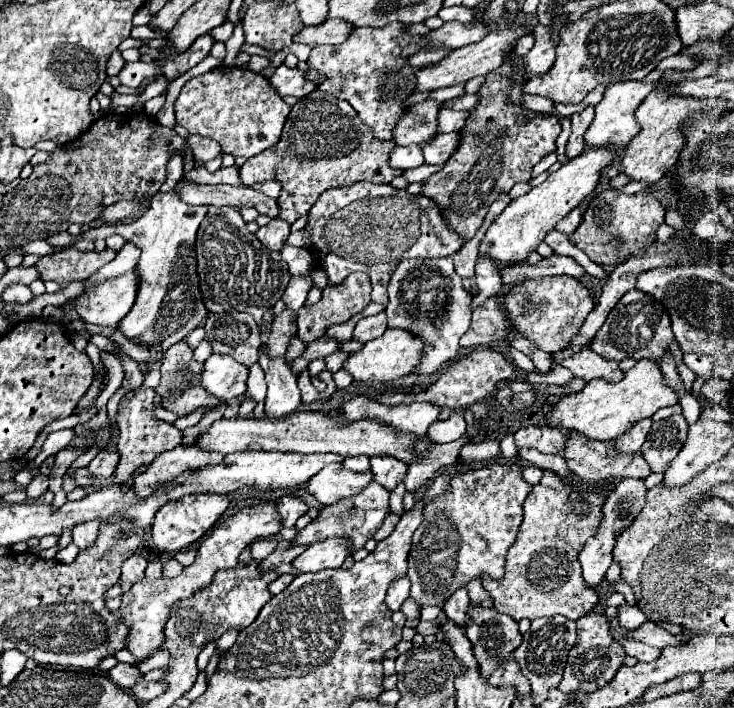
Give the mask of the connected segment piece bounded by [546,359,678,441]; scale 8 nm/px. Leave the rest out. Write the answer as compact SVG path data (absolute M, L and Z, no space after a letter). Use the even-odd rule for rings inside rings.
M650 359L638 361L630 371L626 371L624 379L618 383L606 381L590 381L582 391L564 395L548 413L548 427L578 431L590 439L598 441L614 441L618 435L624 435L634 423L652 417L658 409L678 403L678 395L666 385L658 363Z

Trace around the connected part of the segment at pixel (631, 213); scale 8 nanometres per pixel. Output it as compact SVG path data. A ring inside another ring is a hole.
M616 189L598 193L584 211L584 221L570 237L598 265L618 265L628 257L644 253L656 239L656 229L664 223L664 209L652 193L622 195Z

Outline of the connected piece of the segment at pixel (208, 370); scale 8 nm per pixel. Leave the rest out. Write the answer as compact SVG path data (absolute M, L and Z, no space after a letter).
M212 355L204 361L200 383L218 399L228 401L246 393L248 369L230 359L230 355Z

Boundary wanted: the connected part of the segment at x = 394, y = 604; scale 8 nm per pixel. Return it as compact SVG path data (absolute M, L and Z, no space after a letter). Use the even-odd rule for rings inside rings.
M402 577L402 579L396 579L390 583L384 603L390 611L398 611L402 607L402 603L408 599L408 595L410 595L410 581L408 581L408 577Z

